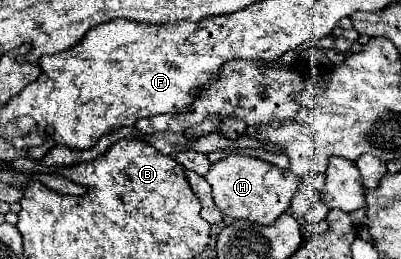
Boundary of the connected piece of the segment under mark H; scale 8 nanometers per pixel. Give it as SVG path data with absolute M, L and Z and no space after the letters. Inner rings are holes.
M228 154L226 158L214 162L204 178L212 186L214 204L226 216L256 224L272 224L280 214L284 214L290 208L300 182L300 178L290 170L282 170L270 162L242 154Z

